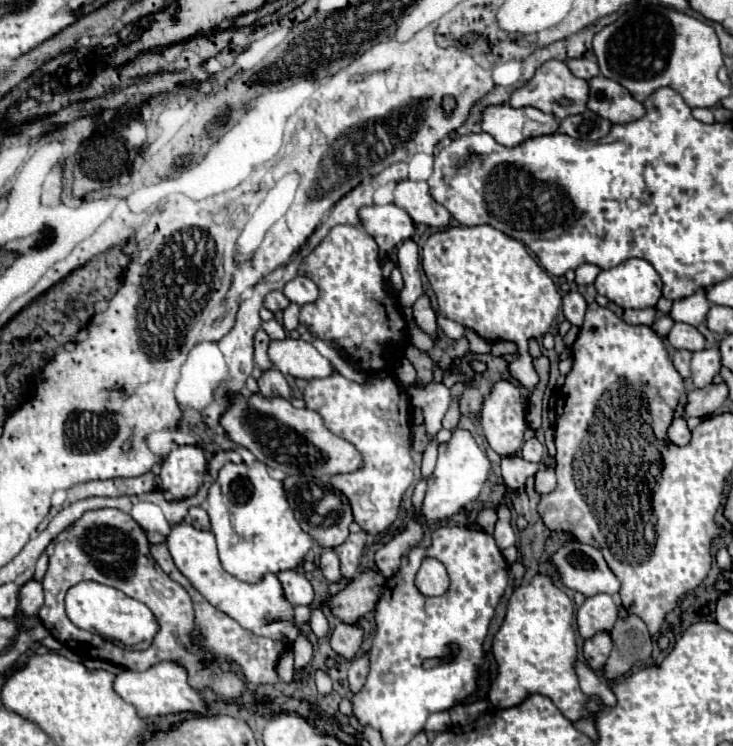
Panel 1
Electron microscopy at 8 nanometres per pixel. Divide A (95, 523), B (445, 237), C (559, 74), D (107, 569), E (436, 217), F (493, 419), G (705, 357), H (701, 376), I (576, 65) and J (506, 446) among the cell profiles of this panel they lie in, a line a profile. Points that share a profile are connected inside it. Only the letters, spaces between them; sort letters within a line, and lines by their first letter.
A D
B
C
E
F J
G H
I

